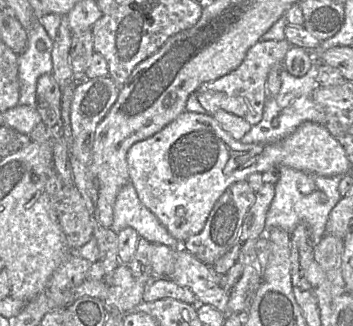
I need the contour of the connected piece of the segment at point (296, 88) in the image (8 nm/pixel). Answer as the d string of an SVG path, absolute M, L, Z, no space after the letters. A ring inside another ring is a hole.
M318 60L313 62L310 70L302 77L295 77L291 75L287 70L281 72L281 88L279 93L274 96L268 96L265 101L263 109L263 117L260 122L251 126L251 129L239 140L242 143L274 143L277 142L289 134L291 134L300 124L305 121L312 121L323 125L323 113L319 111L319 107L316 106L312 99L312 93L317 87L316 77L318 75L318 67L322 64Z

